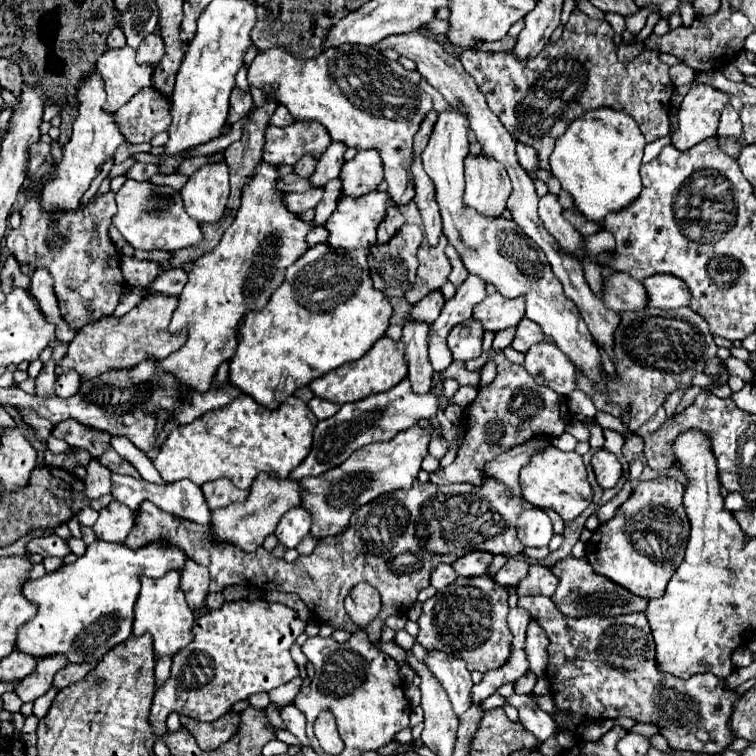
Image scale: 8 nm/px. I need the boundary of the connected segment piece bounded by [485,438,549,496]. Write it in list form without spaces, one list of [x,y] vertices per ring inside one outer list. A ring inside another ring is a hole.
[[[529,440],[527,444],[519,444],[499,456],[495,456],[491,462],[485,464],[485,474],[495,478],[495,480],[503,480],[503,484],[507,484],[515,496],[522,496],[521,487],[517,482],[519,470],[523,464],[527,464],[527,458],[531,458],[537,450],[543,450],[545,446],[549,446],[547,440]]]

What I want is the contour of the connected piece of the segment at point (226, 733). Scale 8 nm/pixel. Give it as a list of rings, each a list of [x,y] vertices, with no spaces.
[[[227,712],[215,722],[197,722],[187,716],[181,718],[183,728],[195,736],[197,744],[201,750],[217,750],[221,744],[229,742],[231,736],[239,732],[240,714],[237,712]]]

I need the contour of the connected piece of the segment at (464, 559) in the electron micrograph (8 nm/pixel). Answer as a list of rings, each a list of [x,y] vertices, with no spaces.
[[[469,552],[467,556],[461,556],[459,560],[455,560],[451,564],[451,568],[465,578],[473,578],[473,576],[481,576],[487,566],[491,564],[493,556],[489,556],[487,552]]]

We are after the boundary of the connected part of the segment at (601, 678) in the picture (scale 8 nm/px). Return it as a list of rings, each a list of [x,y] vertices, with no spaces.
[[[525,596],[517,600],[517,606],[527,608],[551,640],[545,678],[551,684],[555,710],[573,716],[575,726],[583,720],[629,716],[635,722],[659,726],[671,748],[697,754],[719,754],[733,742],[729,716],[737,700],[735,692],[725,690],[725,680],[711,674],[689,680],[663,676],[655,668],[655,644],[651,644],[651,630],[643,612],[613,618],[565,618],[547,596]]]

